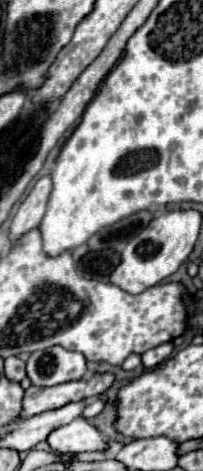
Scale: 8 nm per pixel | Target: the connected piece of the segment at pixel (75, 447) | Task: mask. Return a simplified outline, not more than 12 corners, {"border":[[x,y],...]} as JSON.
{"border":[[84,417],[50,433],[56,453],[108,449],[102,433]]}

